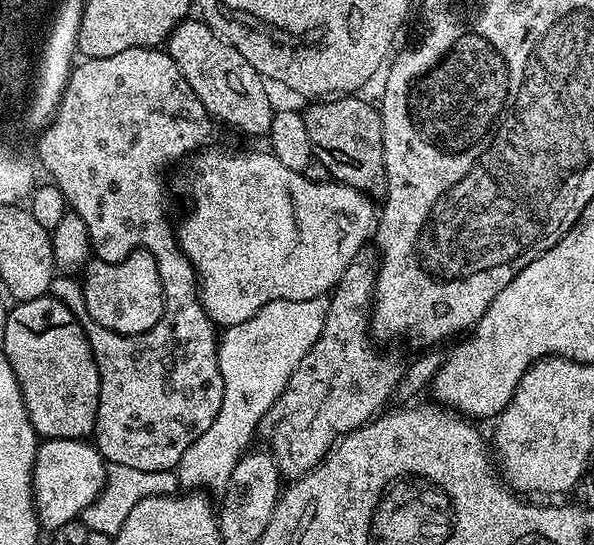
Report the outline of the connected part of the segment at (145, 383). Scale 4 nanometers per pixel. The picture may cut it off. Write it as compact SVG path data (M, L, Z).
M140 46L127 48L127 52L115 56L78 61L70 72L56 118L36 135L37 158L53 177L50 179L64 192L68 209L87 224L89 244L96 261L121 262L133 250L146 250L155 256L163 280L165 311L159 324L142 334L127 335L103 328L91 320L76 277L57 276L49 285L48 297L67 304L85 329L99 372L99 408L91 438L109 464L139 468L144 472L173 470L183 452L211 428L223 404L223 376L217 363L219 334L201 306L197 273L178 246L174 227L169 227L169 218L165 215L165 178L161 175L184 154L200 151L212 136L213 126L214 119L207 108L203 108L199 96L195 96L191 84L183 80L183 72L179 72L173 57L164 49Z

